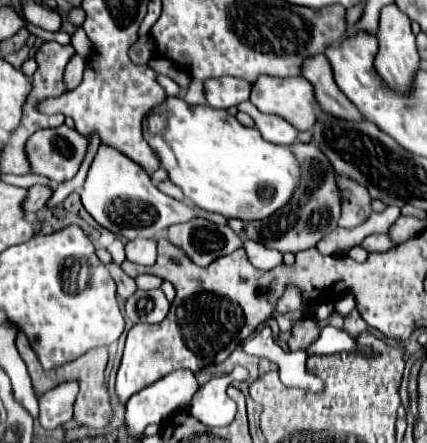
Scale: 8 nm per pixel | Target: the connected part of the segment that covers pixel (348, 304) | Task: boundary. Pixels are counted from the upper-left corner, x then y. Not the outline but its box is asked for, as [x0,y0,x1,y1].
[336,295,356,315]

